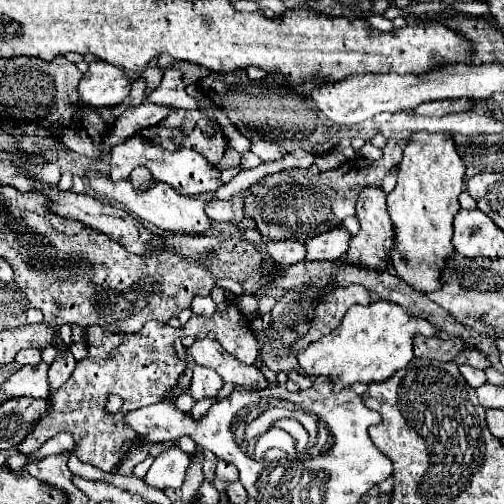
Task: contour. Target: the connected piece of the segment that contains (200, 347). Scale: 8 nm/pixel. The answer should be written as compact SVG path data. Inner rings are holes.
M197 340L187 348L187 356L191 356L199 366L215 370L223 382L247 386L247 388L265 388L267 380L257 366L249 366L233 358L217 340Z

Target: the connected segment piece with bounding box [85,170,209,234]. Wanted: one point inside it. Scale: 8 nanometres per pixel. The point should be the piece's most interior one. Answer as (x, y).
(159, 204)

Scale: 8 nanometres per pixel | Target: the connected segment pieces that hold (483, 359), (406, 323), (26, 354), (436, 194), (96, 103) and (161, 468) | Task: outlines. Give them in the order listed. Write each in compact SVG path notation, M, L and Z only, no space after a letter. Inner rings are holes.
M463 350L457 358L455 358L457 364L469 364L473 368L481 368L481 370L487 370L491 368L491 360L487 356L483 356L479 350Z
M377 300L369 306L351 306L331 334L311 342L297 354L299 368L309 378L327 378L333 384L333 392L355 382L381 382L409 364L413 358L413 336L419 332L435 336L435 328L427 320L407 316L399 304Z
M27 348L27 350L19 352L19 354L15 356L15 360L17 360L19 364L31 364L31 366L35 366L35 364L41 362L41 350L37 350L37 348Z
M413 132L399 164L397 186L387 194L387 212L393 220L395 238L391 260L397 276L419 294L439 290L443 268L455 254L451 244L453 216L459 212L457 196L463 192L465 164L455 152L449 132Z
M95 60L89 64L89 70L85 72L83 80L79 82L79 96L83 102L87 102L93 108L109 108L115 104L121 104L131 90L131 82L127 80L127 74L121 68L115 68L111 64L103 64L101 60Z
M171 446L155 458L153 466L145 476L145 484L157 490L179 488L183 484L183 476L189 462L191 462L191 454L183 452L179 446Z

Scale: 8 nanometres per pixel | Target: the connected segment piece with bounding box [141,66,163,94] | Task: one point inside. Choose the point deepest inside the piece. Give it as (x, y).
(151, 76)

